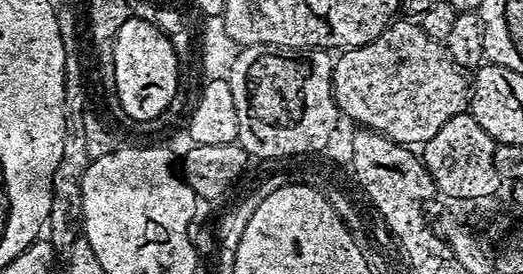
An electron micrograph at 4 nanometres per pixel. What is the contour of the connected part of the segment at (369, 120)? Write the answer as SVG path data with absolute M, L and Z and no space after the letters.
M398 18L372 42L359 48L347 48L334 60L334 101L343 117L355 120L355 125L407 146L427 144L448 118L467 111L471 85L463 69L457 68L445 47L424 34L421 23L410 18Z

